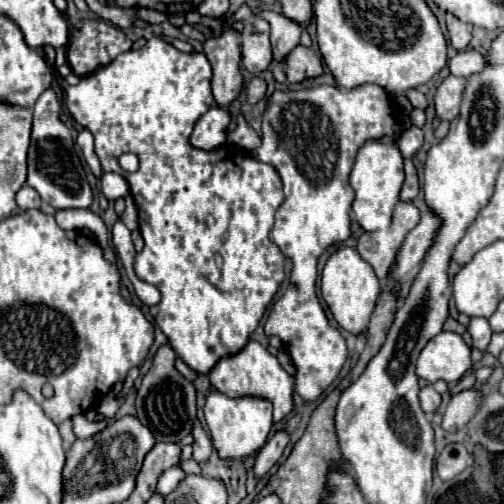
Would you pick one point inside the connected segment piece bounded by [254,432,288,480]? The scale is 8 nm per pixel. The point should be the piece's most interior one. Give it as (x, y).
(270, 454)

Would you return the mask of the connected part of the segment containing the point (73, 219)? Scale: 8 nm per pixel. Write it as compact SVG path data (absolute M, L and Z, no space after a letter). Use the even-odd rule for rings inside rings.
M58 210L56 212L56 222L58 222L58 226L62 230L82 230L82 228L92 230L94 236L98 236L98 242L100 242L100 246L104 250L104 258L108 262L116 264L116 254L110 248L106 224L98 214L94 214L90 210Z

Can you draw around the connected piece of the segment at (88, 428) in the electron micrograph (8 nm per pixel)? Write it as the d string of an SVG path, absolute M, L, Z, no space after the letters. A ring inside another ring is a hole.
M84 414L76 415L72 418L73 432L79 439L88 439L98 432L102 431L108 424L108 420L104 419L100 422L90 421Z

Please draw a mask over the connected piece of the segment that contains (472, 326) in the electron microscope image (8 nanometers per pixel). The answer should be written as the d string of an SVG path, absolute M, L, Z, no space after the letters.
M472 318L468 324L468 332L472 336L472 348L484 352L490 342L490 336L492 336L488 320L486 318Z

